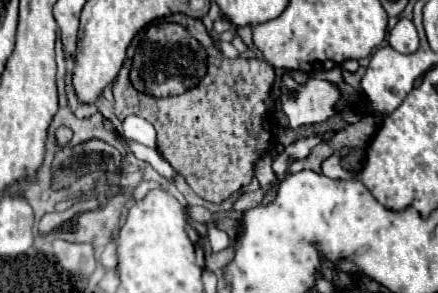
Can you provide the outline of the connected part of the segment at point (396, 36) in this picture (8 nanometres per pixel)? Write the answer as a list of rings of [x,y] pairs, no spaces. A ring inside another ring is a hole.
[[[401,18],[395,28],[389,32],[389,44],[393,50],[401,54],[413,54],[419,48],[419,36],[415,30],[415,24],[407,18]]]

